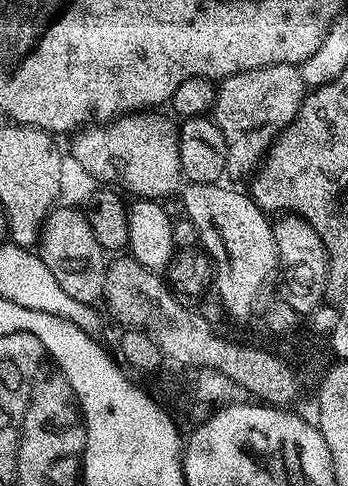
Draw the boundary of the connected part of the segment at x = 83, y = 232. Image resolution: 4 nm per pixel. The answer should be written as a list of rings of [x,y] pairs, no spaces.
[[[60,204],[49,210],[40,227],[38,253],[42,264],[50,268],[58,286],[74,300],[94,304],[103,297],[106,251],[98,244],[83,209],[75,210],[72,206]]]

